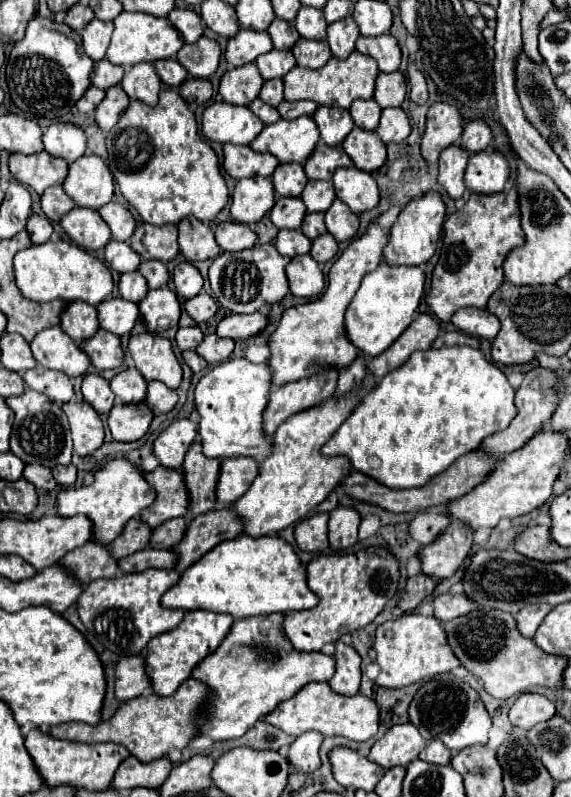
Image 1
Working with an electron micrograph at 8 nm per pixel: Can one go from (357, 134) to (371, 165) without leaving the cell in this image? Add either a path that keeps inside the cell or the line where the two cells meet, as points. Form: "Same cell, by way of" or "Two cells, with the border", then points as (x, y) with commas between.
Same cell, by way of (367, 165)

